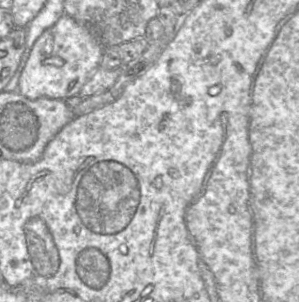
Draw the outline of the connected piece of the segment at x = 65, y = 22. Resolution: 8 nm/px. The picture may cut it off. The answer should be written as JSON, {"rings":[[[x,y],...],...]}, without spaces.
{"rings":[[[64,13],[34,43],[18,82],[18,92],[30,100],[42,97],[66,100],[77,96],[99,67],[103,51],[104,47],[88,27]]]}

